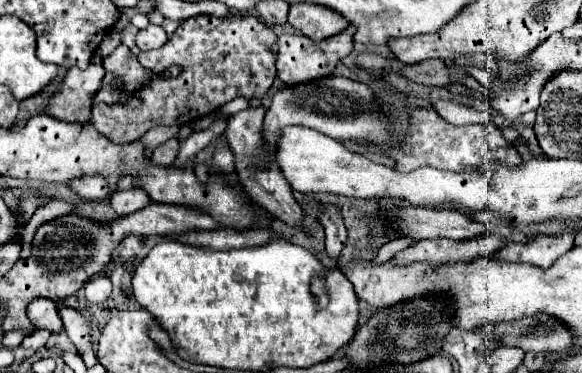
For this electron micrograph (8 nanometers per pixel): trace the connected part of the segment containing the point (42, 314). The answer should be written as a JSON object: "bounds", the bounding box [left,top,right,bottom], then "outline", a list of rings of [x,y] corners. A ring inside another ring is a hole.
{"bounds":[28,299,64,335],"outline":[[[36,299],[28,305],[28,317],[36,325],[36,329],[46,329],[54,335],[58,335],[64,325],[58,315],[58,305],[50,299]]]}

